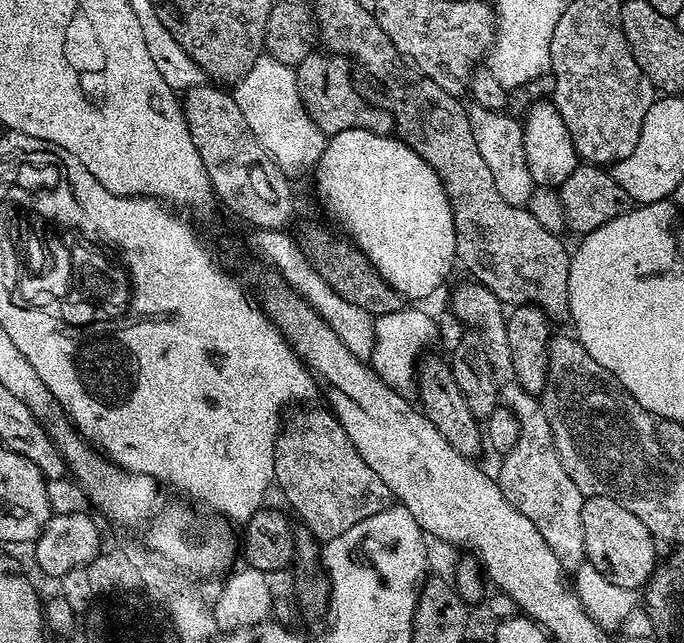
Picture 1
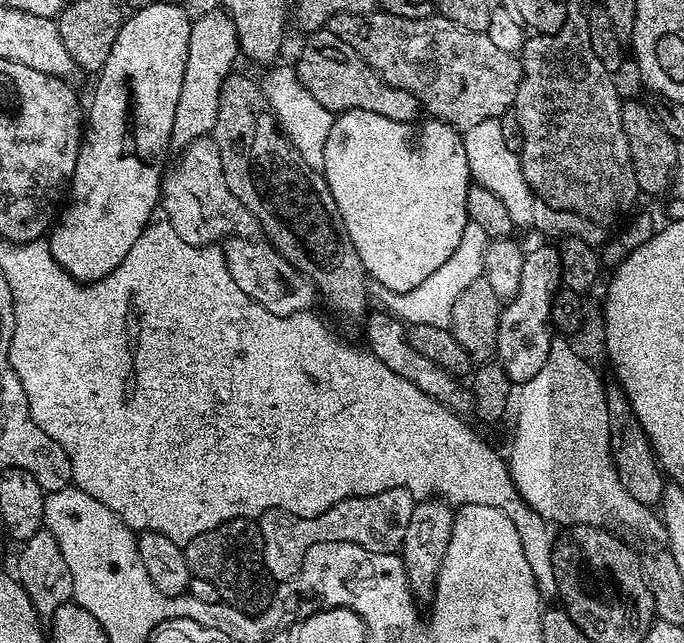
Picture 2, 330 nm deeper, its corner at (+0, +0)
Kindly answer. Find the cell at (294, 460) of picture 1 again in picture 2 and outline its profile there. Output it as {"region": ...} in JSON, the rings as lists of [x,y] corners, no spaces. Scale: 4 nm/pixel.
{"region":[[[395,488],[373,496],[351,496],[317,516],[291,516],[278,508],[262,513],[258,523],[265,549],[271,552],[271,579],[276,582],[294,579],[300,573],[306,550],[315,543],[350,542],[378,554],[395,553],[403,545],[406,526],[410,526],[410,514],[414,514],[416,505],[417,501],[405,488]]]}

